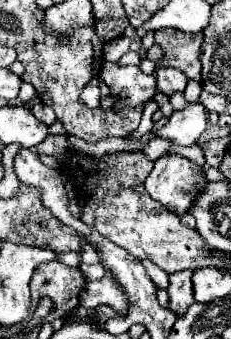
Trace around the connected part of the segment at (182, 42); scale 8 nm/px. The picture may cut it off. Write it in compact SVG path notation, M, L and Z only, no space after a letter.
M163 28L155 32L155 42L165 50L165 56L161 62L157 62L157 68L171 66L187 74L187 78L203 80L201 78L201 42L203 34L185 34L179 30Z

